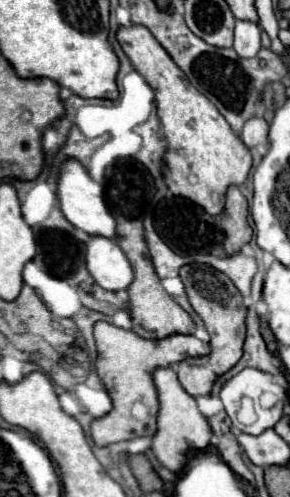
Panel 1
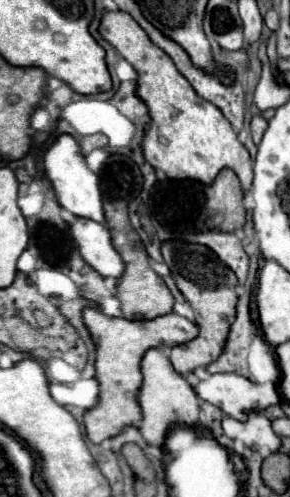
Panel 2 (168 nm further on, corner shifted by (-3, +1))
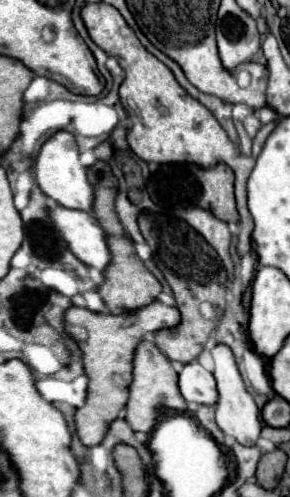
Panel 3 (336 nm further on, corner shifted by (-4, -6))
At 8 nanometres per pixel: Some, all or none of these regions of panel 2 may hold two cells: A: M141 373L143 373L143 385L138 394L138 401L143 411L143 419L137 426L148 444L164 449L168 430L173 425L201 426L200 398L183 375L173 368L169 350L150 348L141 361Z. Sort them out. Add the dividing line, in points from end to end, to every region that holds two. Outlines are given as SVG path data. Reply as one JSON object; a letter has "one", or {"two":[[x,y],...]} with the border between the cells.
{"A":"one"}

